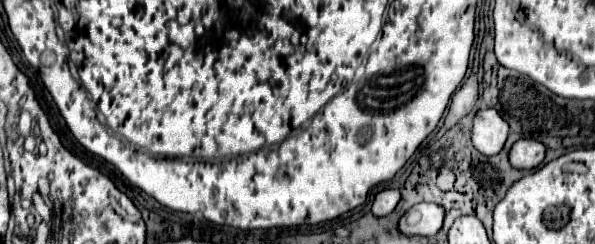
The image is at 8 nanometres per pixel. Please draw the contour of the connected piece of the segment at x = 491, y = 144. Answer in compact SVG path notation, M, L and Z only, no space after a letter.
M492 107L480 109L474 117L472 127L472 145L482 155L496 155L502 151L508 137L508 123Z

